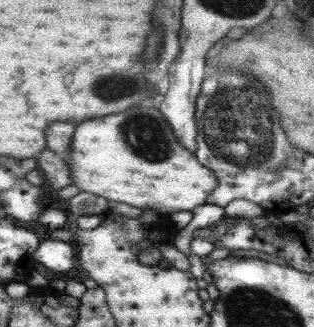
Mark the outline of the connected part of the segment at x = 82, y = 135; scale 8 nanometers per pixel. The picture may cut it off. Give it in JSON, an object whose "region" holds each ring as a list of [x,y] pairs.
{"region":[[[150,101],[138,102],[132,108],[116,112],[112,116],[88,120],[76,126],[70,144],[70,156],[65,164],[70,167],[72,184],[82,192],[90,192],[102,196],[106,200],[122,202],[140,209],[150,209],[161,213],[192,211],[196,206],[204,204],[204,198],[216,188],[216,177],[208,168],[201,166],[193,152],[184,150],[172,133],[161,111]]]}

